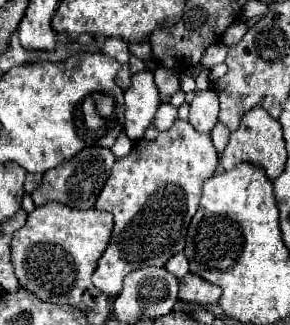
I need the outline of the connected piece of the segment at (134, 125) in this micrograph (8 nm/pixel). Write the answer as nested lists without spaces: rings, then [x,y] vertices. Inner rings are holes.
[[[149,70],[137,72],[131,78],[131,88],[125,90],[125,134],[139,142],[151,126],[159,108],[159,92]]]

